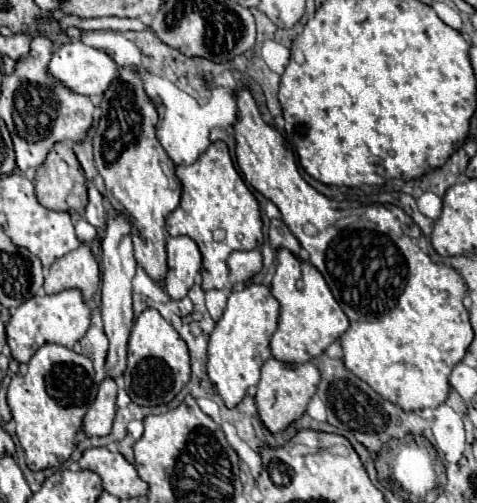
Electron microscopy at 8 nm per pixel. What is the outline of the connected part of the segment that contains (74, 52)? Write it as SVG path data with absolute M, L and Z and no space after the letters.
M72 40L54 50L54 54L48 62L48 74L52 78L58 78L58 82L62 82L66 88L74 90L76 94L100 96L110 86L110 82L118 78L118 66L106 52L86 46L80 40Z

